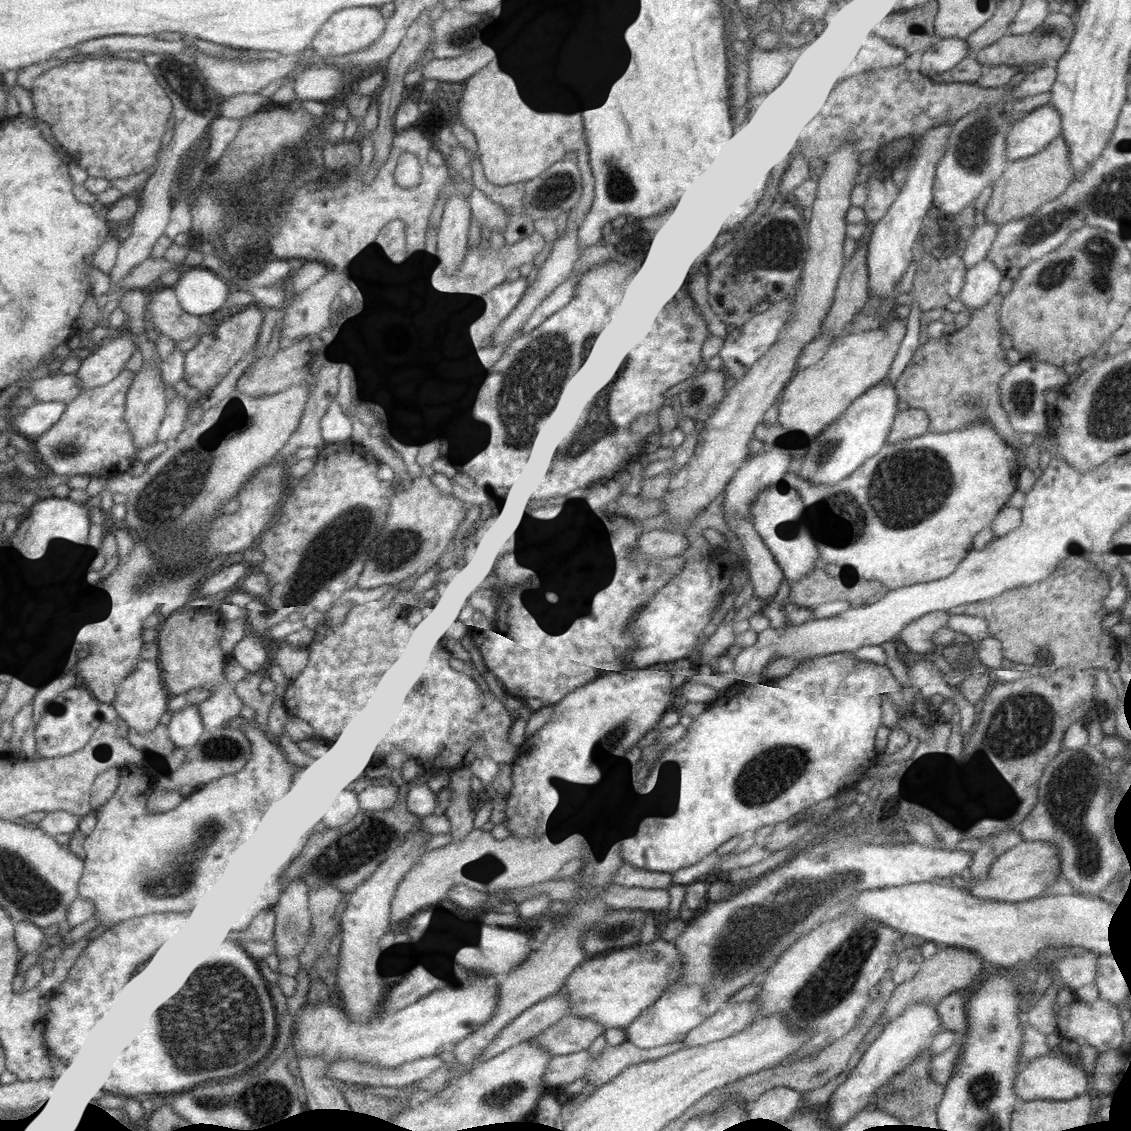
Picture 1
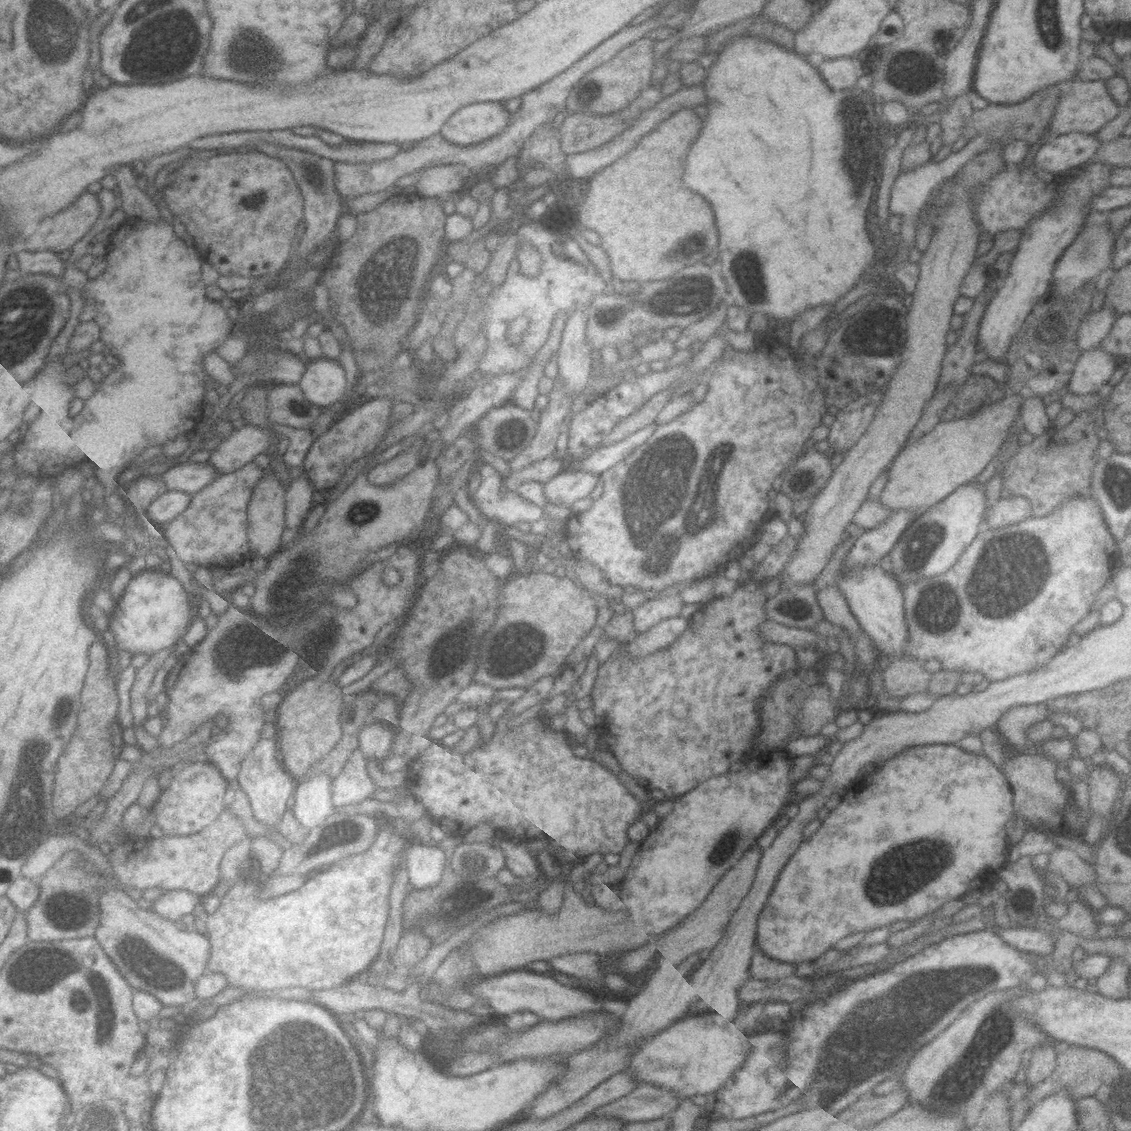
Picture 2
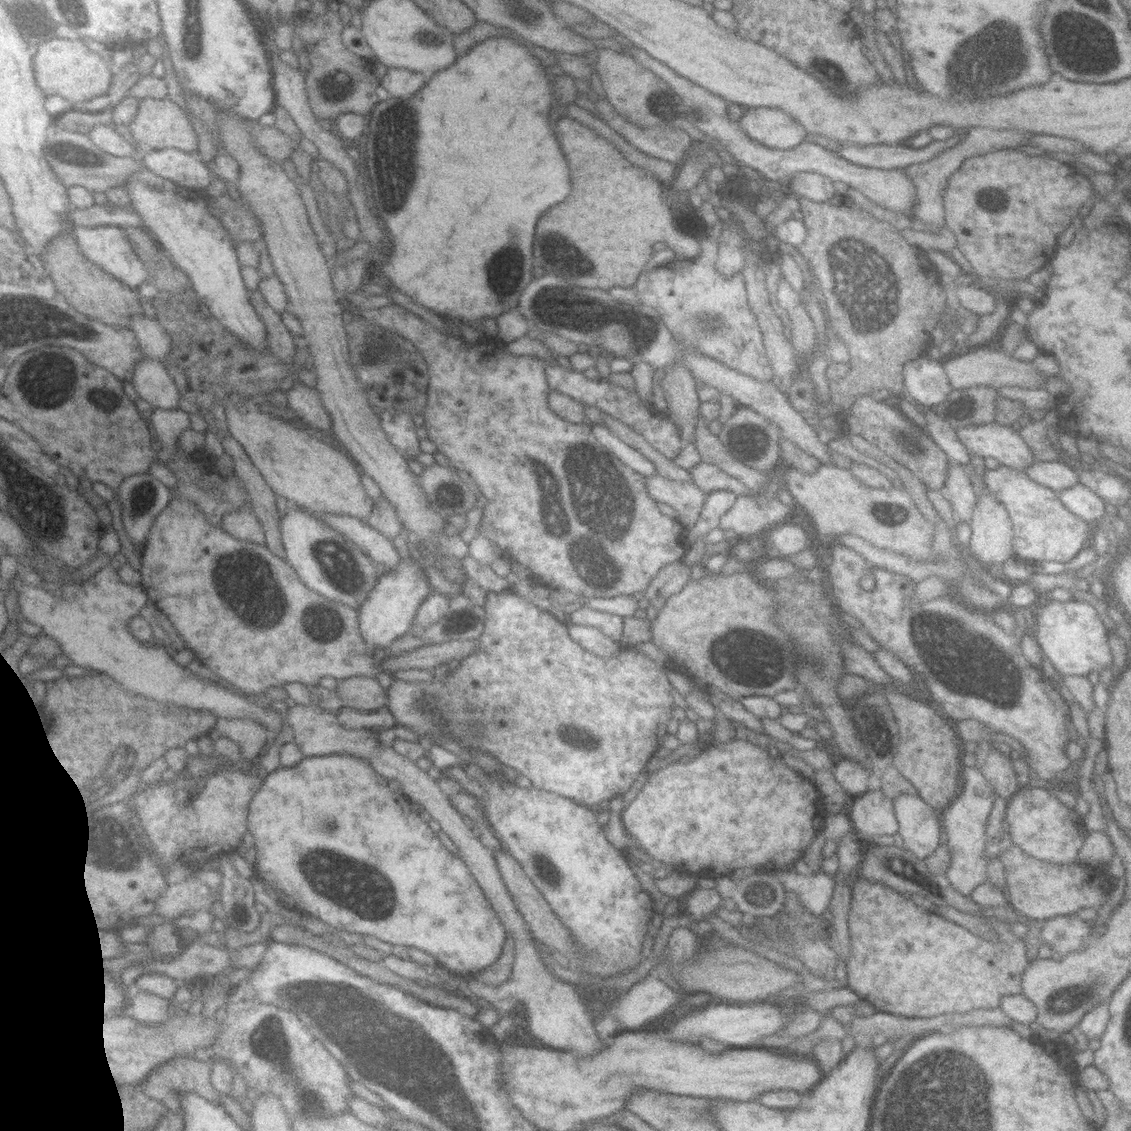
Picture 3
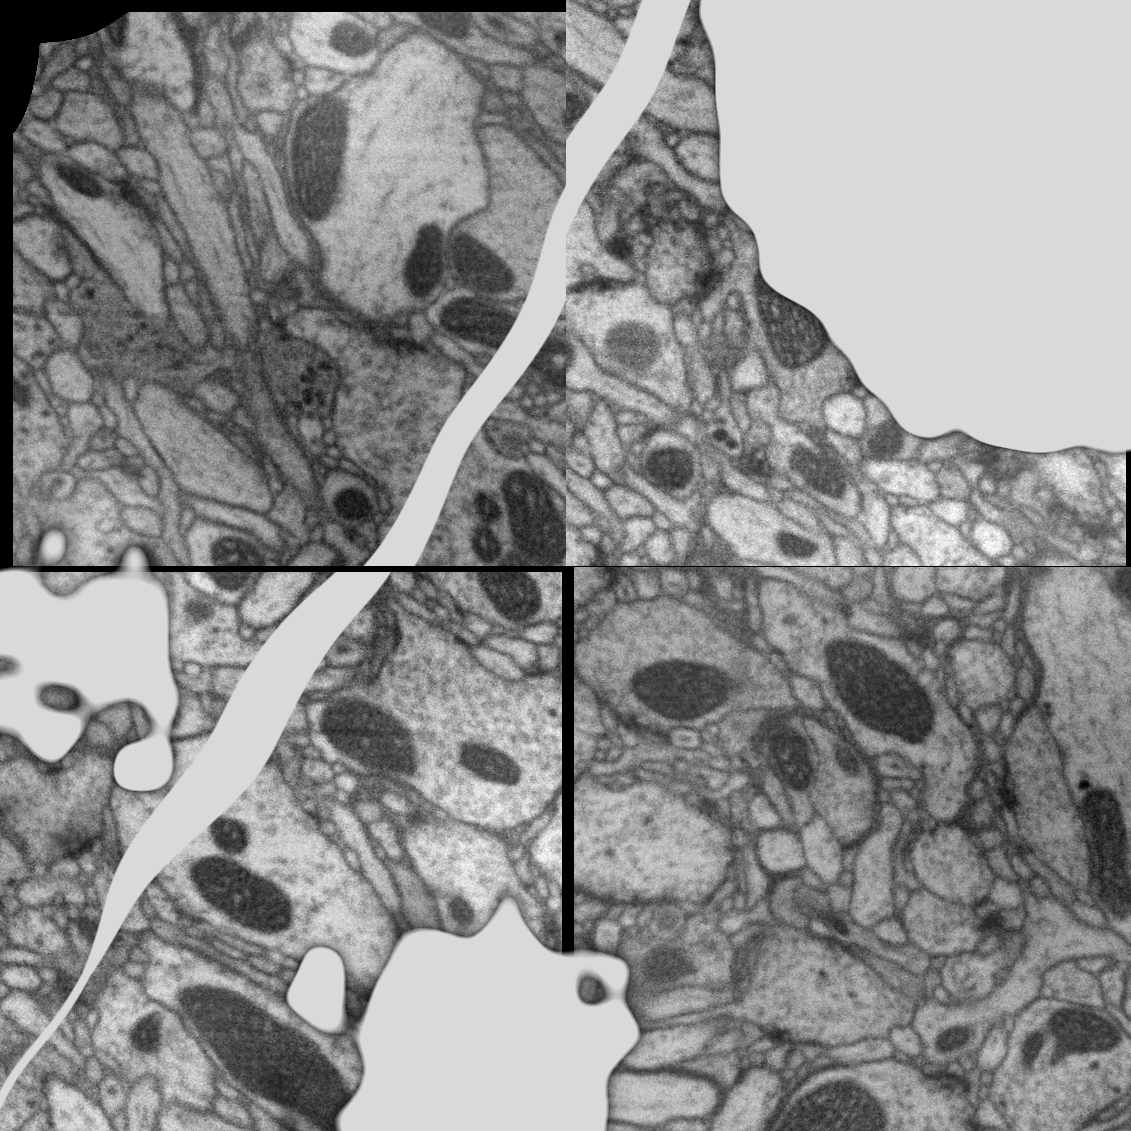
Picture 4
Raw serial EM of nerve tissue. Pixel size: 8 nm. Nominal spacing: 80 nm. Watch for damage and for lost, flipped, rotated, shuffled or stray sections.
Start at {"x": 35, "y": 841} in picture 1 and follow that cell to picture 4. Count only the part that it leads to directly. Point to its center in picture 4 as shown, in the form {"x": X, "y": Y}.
{"x": 1052, "y": 934}

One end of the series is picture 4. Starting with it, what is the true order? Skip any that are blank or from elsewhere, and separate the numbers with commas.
4, 3, 2, 1

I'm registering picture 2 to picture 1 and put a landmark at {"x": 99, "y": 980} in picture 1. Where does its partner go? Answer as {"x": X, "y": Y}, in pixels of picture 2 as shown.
{"x": 217, "y": 1058}

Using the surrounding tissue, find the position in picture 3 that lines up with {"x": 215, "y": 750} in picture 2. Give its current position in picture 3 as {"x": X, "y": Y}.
{"x": 1018, "y": 776}

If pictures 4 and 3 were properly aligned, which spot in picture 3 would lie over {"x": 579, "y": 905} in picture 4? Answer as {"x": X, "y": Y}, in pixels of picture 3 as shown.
{"x": 664, "y": 880}

